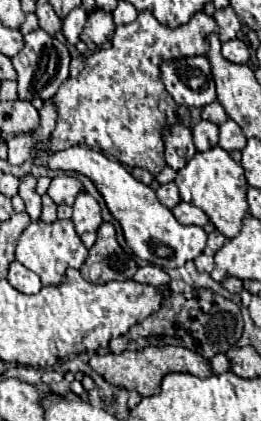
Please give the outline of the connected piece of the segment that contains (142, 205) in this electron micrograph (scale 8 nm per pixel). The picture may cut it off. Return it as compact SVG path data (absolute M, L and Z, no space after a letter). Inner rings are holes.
M69 147L63 151L49 151L49 149L35 149L33 151L35 165L43 165L51 171L65 171L65 173L81 173L93 181L97 191L103 195L105 205L109 213L119 221L127 247L139 257L145 259L157 267L171 269L171 267L183 267L187 261L193 261L197 255L201 255L207 233L201 227L189 227L181 225L171 209L159 203L155 191L149 185L143 185L141 181L133 179L133 175L127 171L125 165L121 165L117 159L111 159L103 155L101 151L89 149L89 147Z

